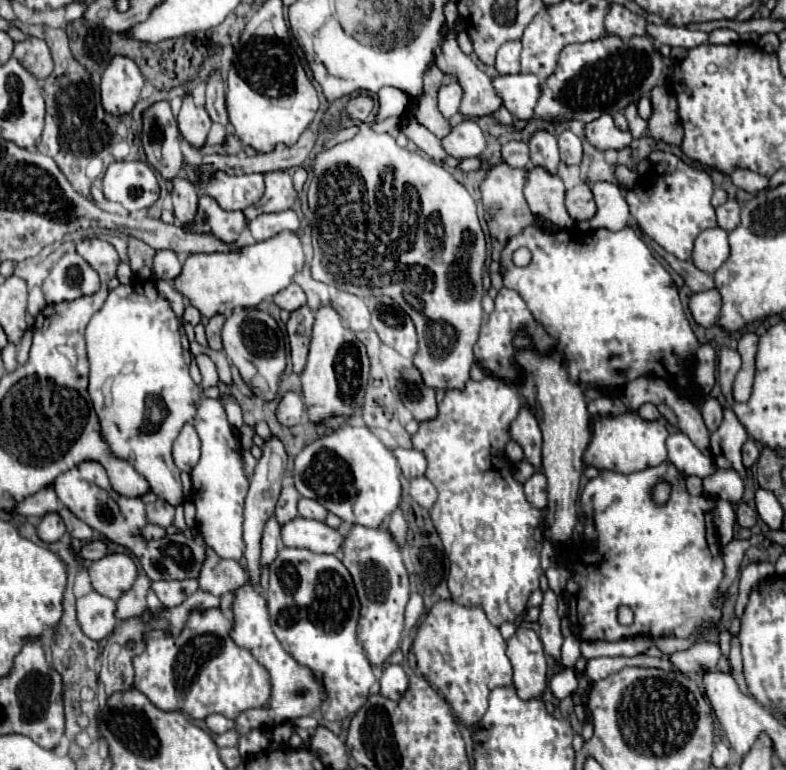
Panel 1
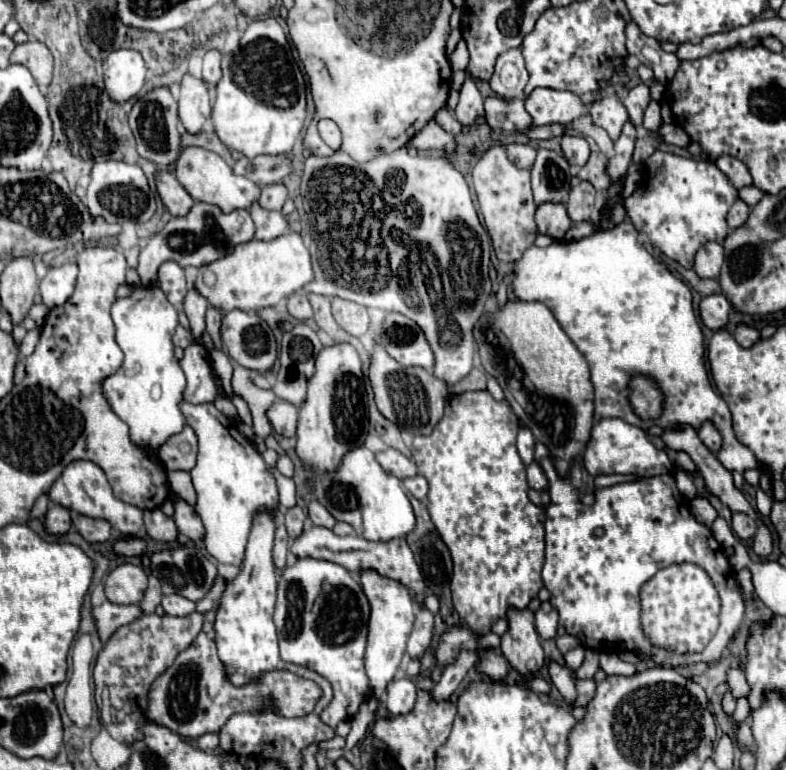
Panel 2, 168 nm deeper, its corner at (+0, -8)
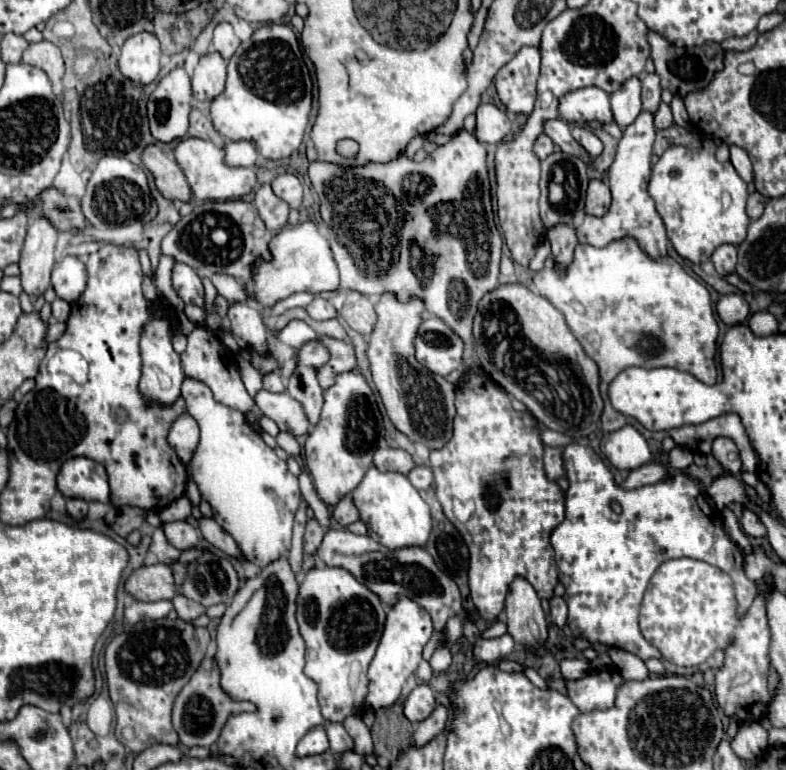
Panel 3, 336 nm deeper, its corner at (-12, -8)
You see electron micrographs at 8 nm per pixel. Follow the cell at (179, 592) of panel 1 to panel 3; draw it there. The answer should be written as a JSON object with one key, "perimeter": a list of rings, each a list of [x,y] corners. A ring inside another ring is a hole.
{"perimeter":[[[177,594],[173,598],[173,606],[175,606],[175,610],[177,610],[177,614],[179,614],[181,620],[193,620],[193,618],[205,614],[205,606],[203,604],[193,602],[193,600],[185,598],[183,594]]]}

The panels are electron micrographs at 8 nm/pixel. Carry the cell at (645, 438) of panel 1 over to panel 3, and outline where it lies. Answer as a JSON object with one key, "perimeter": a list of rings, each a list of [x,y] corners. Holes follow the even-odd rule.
{"perimeter":[[[631,424],[611,434],[603,434],[601,452],[617,470],[635,470],[643,464],[653,462],[647,440]]]}

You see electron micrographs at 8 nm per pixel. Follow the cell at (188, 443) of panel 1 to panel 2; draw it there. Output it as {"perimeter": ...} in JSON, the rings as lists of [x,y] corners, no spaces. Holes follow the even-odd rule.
{"perimeter":[[[185,426],[179,434],[167,438],[167,442],[159,446],[159,458],[163,460],[167,470],[189,472],[195,466],[197,458],[197,438],[193,428]]]}

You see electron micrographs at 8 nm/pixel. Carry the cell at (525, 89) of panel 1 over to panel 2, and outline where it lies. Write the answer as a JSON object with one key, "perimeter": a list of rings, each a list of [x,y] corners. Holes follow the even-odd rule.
{"perimeter":[[[551,88],[535,90],[535,94],[525,100],[525,108],[533,116],[535,126],[553,122],[569,124],[575,118],[587,114],[587,104],[577,94]]]}

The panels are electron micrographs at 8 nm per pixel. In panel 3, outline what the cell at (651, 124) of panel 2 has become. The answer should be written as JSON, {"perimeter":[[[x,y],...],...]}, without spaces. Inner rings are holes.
{"perimeter":[[[661,104],[659,106],[659,110],[655,112],[655,126],[659,128],[659,130],[663,130],[663,128],[669,128],[673,124],[673,114],[671,114],[671,108],[669,108],[669,104]]]}

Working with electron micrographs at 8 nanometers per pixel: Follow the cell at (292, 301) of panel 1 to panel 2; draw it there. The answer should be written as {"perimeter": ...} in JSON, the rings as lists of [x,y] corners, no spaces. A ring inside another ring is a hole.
{"perimeter":[[[295,292],[289,296],[289,302],[287,302],[287,312],[297,318],[297,320],[309,320],[313,318],[313,308],[307,300],[307,296],[303,292]]]}

